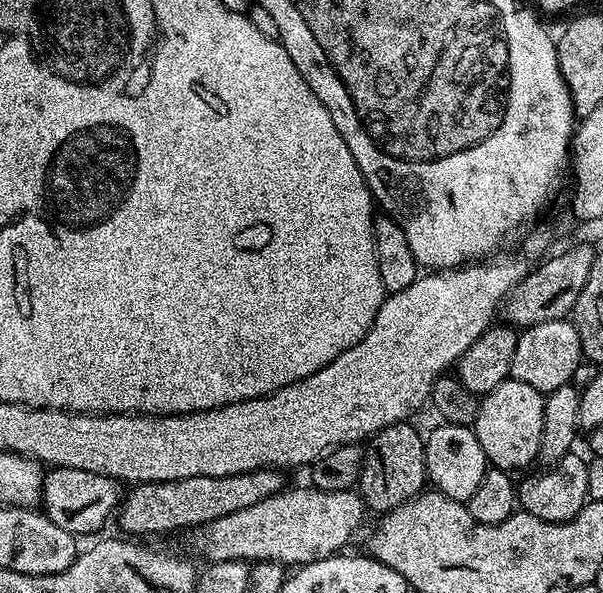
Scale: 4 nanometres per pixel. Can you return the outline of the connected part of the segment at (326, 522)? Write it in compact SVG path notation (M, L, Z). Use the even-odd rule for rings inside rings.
M288 487L245 510L237 510L225 518L198 529L195 544L208 561L268 560L284 566L302 566L342 553L343 548L359 532L365 505L358 491L322 492L320 488Z

